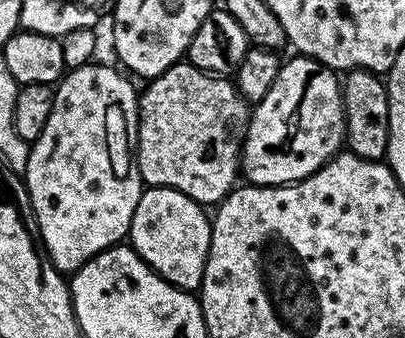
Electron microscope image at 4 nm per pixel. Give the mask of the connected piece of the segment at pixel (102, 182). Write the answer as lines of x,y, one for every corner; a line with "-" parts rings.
94,61
87,64
86,67
72,68
56,84
55,105
51,105
51,118
48,119
43,133
39,133
39,137
30,146
29,160
23,172
23,182
26,191
29,193
29,203
33,206
35,230
39,236
39,242
47,258
62,273
72,273
79,270
84,263
91,261
95,256
103,253
109,247
118,246
128,236
131,217
135,213
135,205
139,205
139,197
143,190
141,174
135,162
135,143
131,138
137,125
137,100
139,98
139,91
138,88
135,89
129,84
130,76
128,74
122,73
116,66
113,67
104,67
100,61

